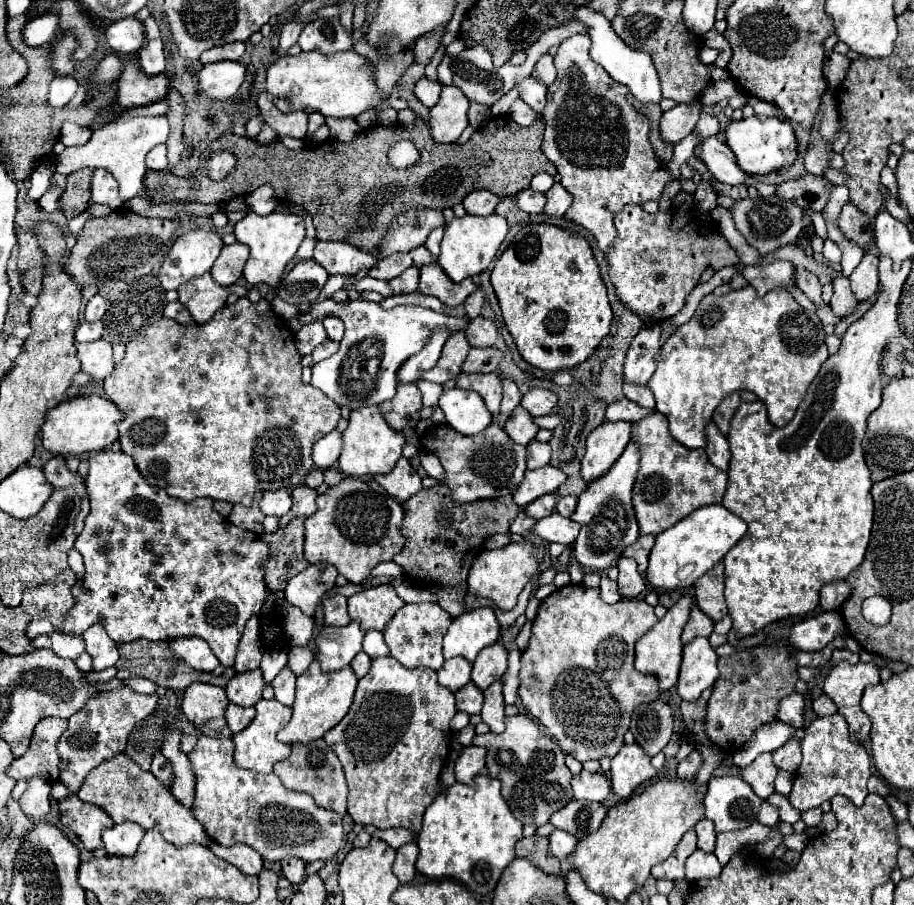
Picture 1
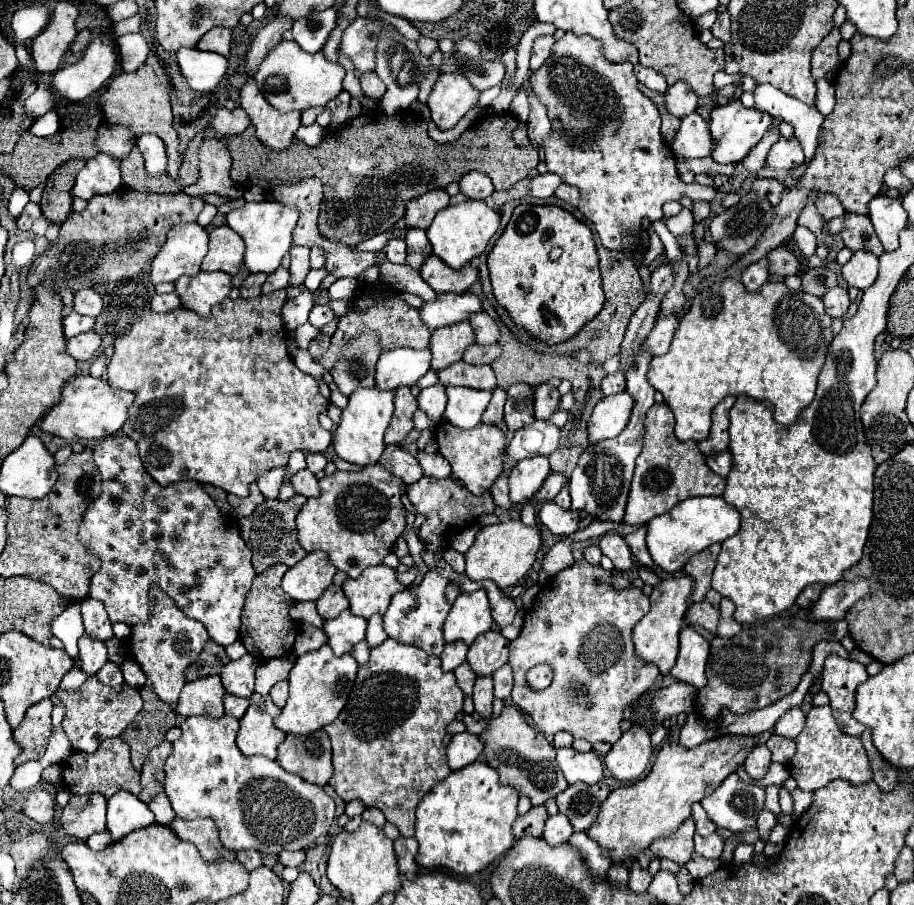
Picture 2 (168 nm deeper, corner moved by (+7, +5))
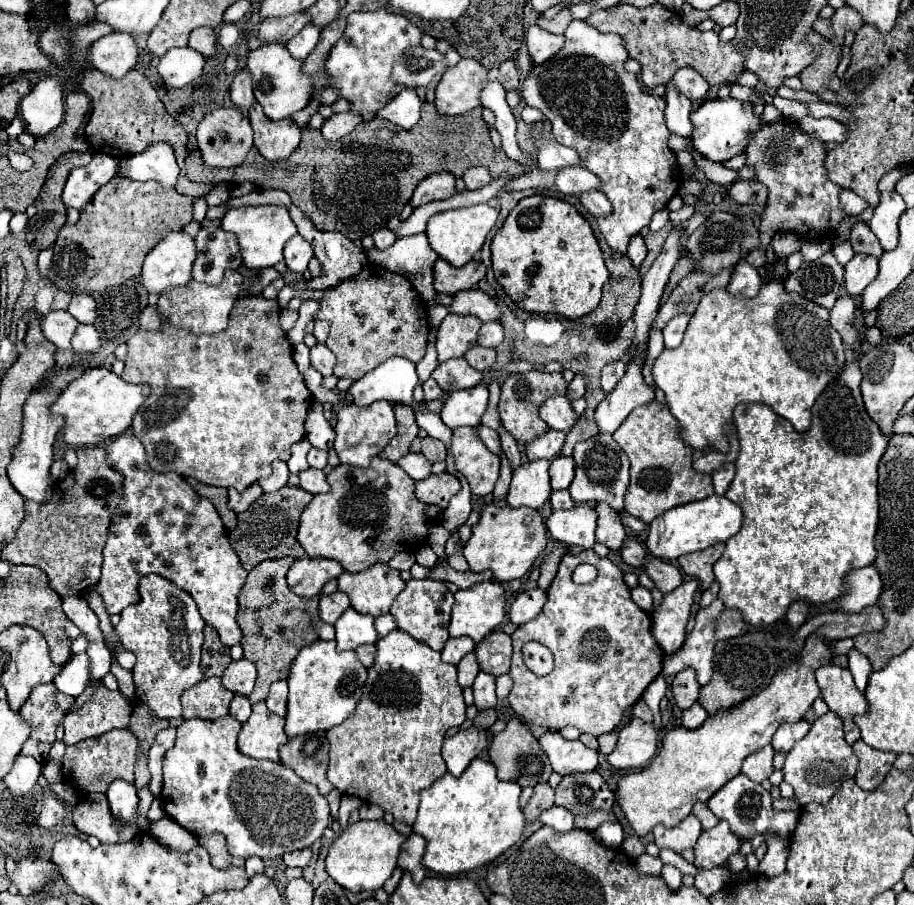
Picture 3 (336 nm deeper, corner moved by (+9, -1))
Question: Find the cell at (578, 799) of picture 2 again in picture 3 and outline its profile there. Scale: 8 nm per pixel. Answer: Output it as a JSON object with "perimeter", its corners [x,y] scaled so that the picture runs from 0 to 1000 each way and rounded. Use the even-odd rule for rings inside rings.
{"perimeter":[[[654,853],[621,855],[608,869],[608,888],[621,891],[628,899],[641,899],[654,893],[670,895],[672,875]]]}

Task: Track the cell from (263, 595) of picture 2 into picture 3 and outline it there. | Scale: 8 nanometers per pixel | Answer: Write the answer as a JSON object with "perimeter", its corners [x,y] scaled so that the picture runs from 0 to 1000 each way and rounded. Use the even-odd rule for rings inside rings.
{"perimeter":[[[311,614],[302,619],[284,621],[280,628],[271,632],[269,645],[265,648],[265,654],[260,659],[263,672],[260,672],[260,687],[267,698],[265,716],[267,727],[280,734],[282,749],[276,767],[271,769],[274,776],[291,773],[293,760],[302,751],[311,751],[315,745],[315,738],[319,734],[319,727],[324,725],[324,718],[333,714],[333,709],[344,709],[348,705],[346,696],[341,694],[341,687],[350,685],[348,681],[348,665],[350,659],[344,661],[328,661],[317,654],[313,645],[313,632],[319,625],[324,617]]]}

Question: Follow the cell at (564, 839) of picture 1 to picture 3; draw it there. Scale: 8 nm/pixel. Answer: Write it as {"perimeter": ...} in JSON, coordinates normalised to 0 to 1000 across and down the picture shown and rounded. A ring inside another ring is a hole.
{"perimeter":[[[604,891],[604,893],[595,895],[591,899],[591,906],[593,906],[593,910],[604,913],[606,917],[613,917],[613,919],[628,915],[628,899],[617,891]]]}

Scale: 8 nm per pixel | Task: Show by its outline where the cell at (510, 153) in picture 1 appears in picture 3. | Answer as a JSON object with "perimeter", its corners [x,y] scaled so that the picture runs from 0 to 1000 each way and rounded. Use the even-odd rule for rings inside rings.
{"perimeter":[[[464,113],[457,137],[449,144],[431,139],[433,150],[429,155],[409,152],[409,144],[429,141],[425,133],[411,128],[409,133],[394,135],[383,148],[365,157],[354,155],[350,144],[333,141],[326,166],[309,179],[293,179],[282,170],[280,164],[276,164],[269,179],[263,183],[230,188],[223,183],[219,168],[210,168],[204,177],[204,188],[206,197],[221,203],[263,203],[269,199],[287,210],[313,210],[322,228],[339,239],[346,252],[370,254],[379,263],[394,267],[409,254],[420,252],[427,241],[438,239],[440,230],[451,219],[453,208],[460,203],[460,197],[473,190],[495,188],[499,197],[503,197],[516,183],[532,183],[540,197],[545,197],[549,190],[556,190],[558,197],[573,190],[573,186],[558,177],[551,166],[543,166],[538,161],[532,135],[523,135],[523,128],[527,128],[525,117],[505,128],[486,128],[475,115]]]}

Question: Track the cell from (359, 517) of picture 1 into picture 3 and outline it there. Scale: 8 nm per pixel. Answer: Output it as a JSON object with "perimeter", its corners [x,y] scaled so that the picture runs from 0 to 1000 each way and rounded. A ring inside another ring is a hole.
{"perimeter":[[[407,506],[403,517],[389,517],[389,515],[368,515],[359,524],[361,544],[346,546],[344,552],[335,559],[328,572],[328,586],[326,586],[326,599],[335,608],[339,617],[354,614],[370,619],[379,632],[396,632],[407,628],[416,621],[427,621],[431,612],[435,610],[455,610],[457,603],[464,599],[470,590],[470,579],[475,579],[466,570],[468,557],[460,555],[453,546],[455,533],[435,515],[429,510],[422,510],[420,506]]]}

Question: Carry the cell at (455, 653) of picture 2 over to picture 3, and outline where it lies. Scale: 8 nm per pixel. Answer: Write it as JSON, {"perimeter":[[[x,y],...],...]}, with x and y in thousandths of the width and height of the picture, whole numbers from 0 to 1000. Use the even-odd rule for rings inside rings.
{"perimeter":[[[503,703],[503,705],[490,705],[488,714],[484,716],[484,727],[486,731],[492,734],[501,734],[512,720],[516,720],[521,716],[521,712],[516,709],[516,705],[512,703]]]}

